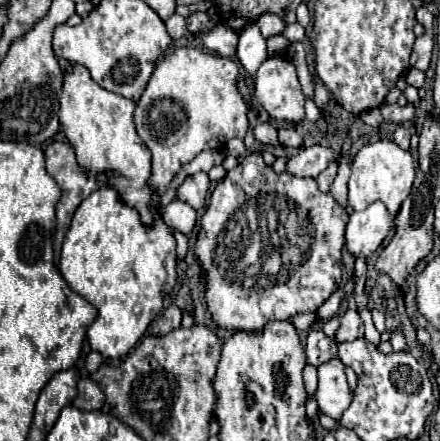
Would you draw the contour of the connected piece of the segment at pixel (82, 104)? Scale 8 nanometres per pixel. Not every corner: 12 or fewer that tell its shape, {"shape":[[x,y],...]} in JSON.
{"shape":[[86,68],[60,120],[78,164],[106,176],[144,226],[162,216],[136,104]]}

